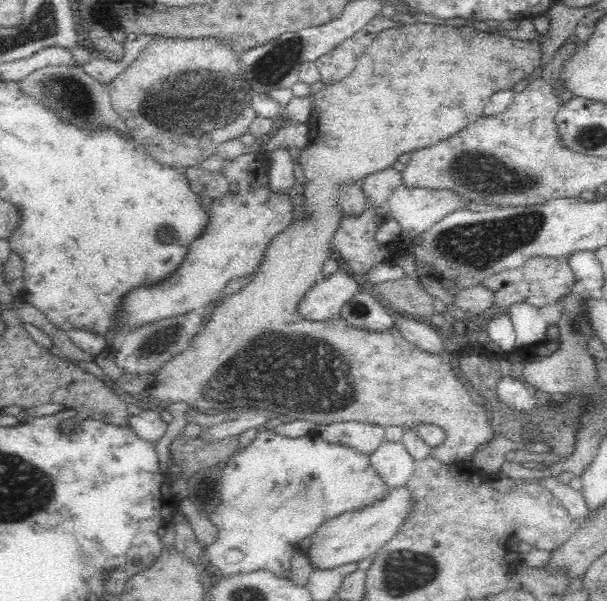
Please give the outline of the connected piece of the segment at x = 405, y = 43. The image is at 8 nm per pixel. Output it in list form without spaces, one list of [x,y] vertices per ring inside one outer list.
[[[392,24],[389,28],[383,29],[377,33],[371,47],[365,50],[365,53],[359,57],[355,69],[340,82],[325,85],[312,98],[312,107],[307,126],[309,129],[309,143],[301,151],[301,165],[303,172],[307,177],[305,183],[305,197],[307,203],[303,209],[309,213],[309,219],[292,221],[288,228],[273,238],[273,241],[267,248],[265,257],[261,261],[258,272],[252,279],[251,283],[243,287],[241,290],[226,295],[220,299],[219,303],[211,311],[211,315],[207,321],[202,321],[199,331],[191,335],[189,339],[189,347],[185,351],[181,351],[175,357],[171,357],[169,361],[165,361],[163,365],[153,372],[153,385],[147,389],[148,395],[158,399],[159,402],[166,404],[174,404],[184,402],[190,409],[197,412],[206,413],[209,416],[217,414],[220,416],[223,411],[233,409],[233,407],[257,407],[259,409],[269,409],[271,415],[278,415],[285,420],[305,420],[315,422],[316,424],[330,424],[335,422],[370,423],[378,426],[386,427],[388,425],[398,425],[403,429],[409,429],[417,423],[431,423],[445,430],[445,441],[437,447],[431,448],[431,455],[441,463],[452,464],[453,462],[465,462],[469,465],[474,453],[482,445],[487,443],[487,439],[493,437],[493,429],[490,422],[490,411],[488,407],[481,407],[479,404],[471,400],[467,389],[459,382],[459,373],[457,367],[452,365],[451,354],[443,354],[435,356],[429,354],[417,346],[409,343],[403,334],[391,325],[385,331],[367,331],[353,327],[343,318],[339,317],[335,321],[316,322],[301,318],[297,314],[297,303],[299,299],[309,291],[310,287],[316,284],[315,276],[322,271],[323,265],[333,254],[331,241],[333,233],[337,231],[337,225],[341,221],[341,214],[338,209],[338,198],[340,187],[343,184],[358,184],[361,179],[367,175],[372,175],[377,171],[390,168],[390,165],[396,162],[397,158],[404,153],[408,153],[418,148],[425,148],[437,144],[439,141],[448,139],[451,135],[456,135],[461,129],[464,129],[469,123],[477,121],[484,115],[484,107],[487,105],[488,99],[495,93],[503,89],[512,88],[524,77],[528,77],[541,63],[541,46],[540,41],[523,41],[515,40],[509,37],[500,36],[497,33],[483,34],[482,31],[475,30],[471,26],[445,26],[437,24]]]

